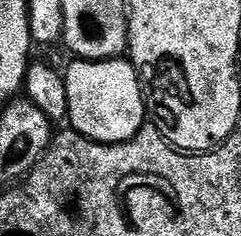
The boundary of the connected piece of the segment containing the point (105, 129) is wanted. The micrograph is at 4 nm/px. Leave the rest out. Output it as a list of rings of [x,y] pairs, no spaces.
[[[124,57],[111,60],[73,60],[64,71],[67,88],[68,125],[96,142],[126,142],[146,125],[145,91],[132,61]]]

